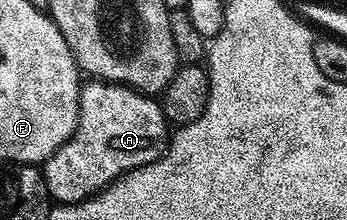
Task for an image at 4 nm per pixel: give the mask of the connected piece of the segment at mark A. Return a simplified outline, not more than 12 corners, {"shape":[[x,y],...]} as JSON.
{"shape":[[96,79],[79,125],[41,168],[77,204],[162,160],[158,99]]}

